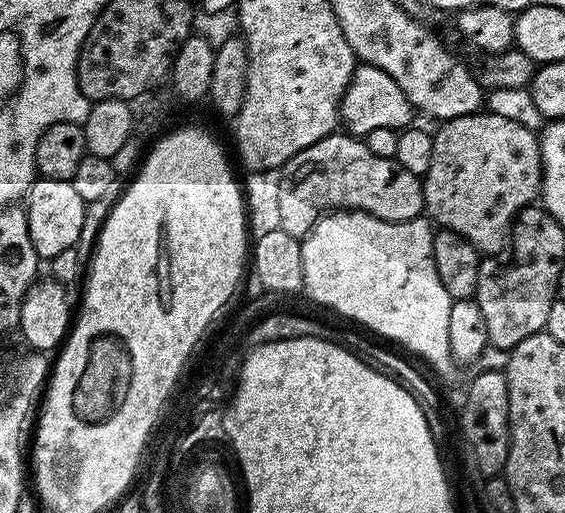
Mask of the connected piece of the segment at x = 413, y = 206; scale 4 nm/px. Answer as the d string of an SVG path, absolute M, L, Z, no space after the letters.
M347 132L327 134L318 144L310 144L298 152L282 168L283 181L280 183L280 227L288 234L303 236L311 230L316 219L325 212L337 210L360 210L363 214L373 214L378 220L405 222L421 217L424 209L424 183L421 175L406 172L395 158L374 156L370 148L359 137Z

